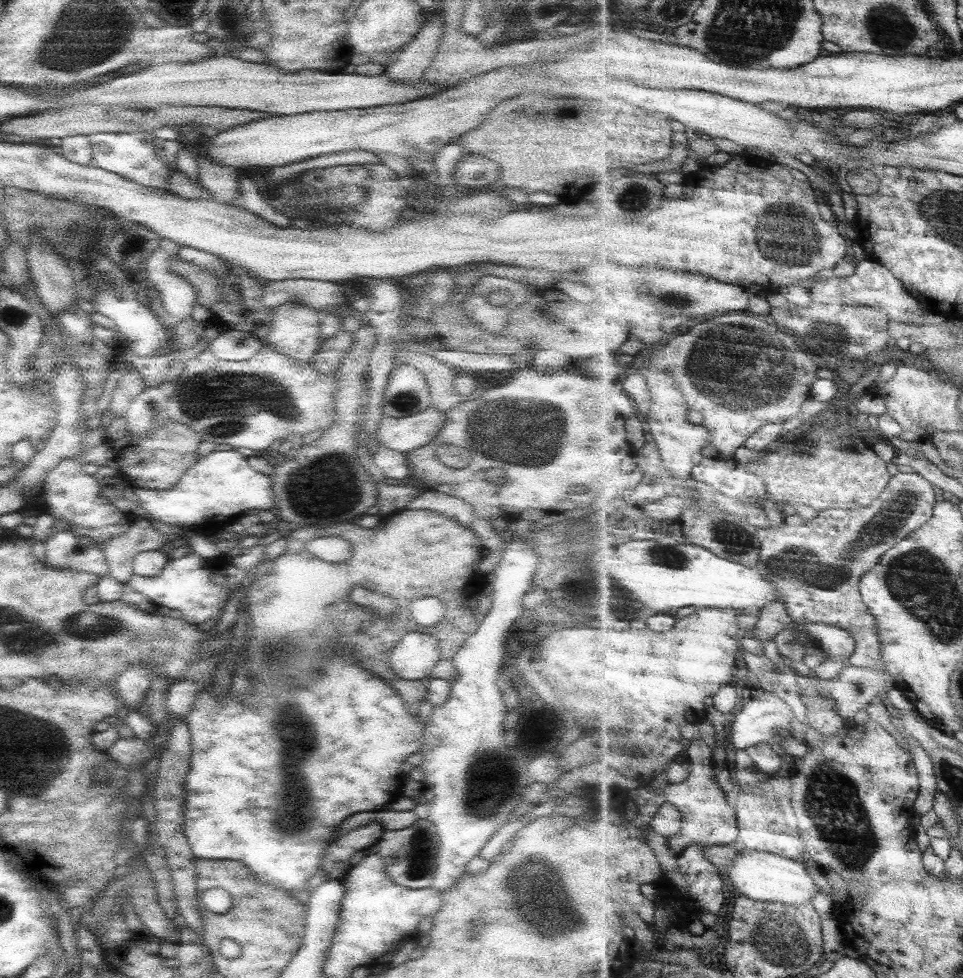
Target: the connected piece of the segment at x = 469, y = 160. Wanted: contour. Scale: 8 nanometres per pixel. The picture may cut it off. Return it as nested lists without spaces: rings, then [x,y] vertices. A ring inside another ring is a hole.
[[[466,154],[458,161],[454,171],[455,182],[466,188],[486,188],[499,182],[500,165],[485,156]]]

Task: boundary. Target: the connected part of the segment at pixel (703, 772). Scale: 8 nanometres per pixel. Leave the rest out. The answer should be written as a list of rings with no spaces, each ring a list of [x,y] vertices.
[[[702,739],[692,740],[688,748],[691,763],[690,780],[683,783],[671,783],[663,786],[661,793],[668,802],[674,803],[684,815],[682,830],[675,837],[669,838],[669,848],[677,854],[683,853],[693,844],[724,846],[740,843],[741,825],[737,807],[730,806],[726,791],[717,780],[715,769],[715,750]]]

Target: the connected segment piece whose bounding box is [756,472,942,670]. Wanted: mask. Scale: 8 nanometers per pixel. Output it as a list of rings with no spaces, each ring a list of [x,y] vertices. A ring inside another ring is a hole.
[[[898,473],[890,481],[889,487],[876,502],[868,508],[854,510],[834,508],[822,511],[805,525],[782,524],[779,527],[768,526],[763,530],[761,559],[756,567],[773,582],[781,592],[782,600],[787,604],[794,622],[826,623],[845,628],[853,633],[857,641],[855,655],[848,660],[850,669],[874,668],[887,670],[883,656],[880,624],[877,616],[865,603],[861,593],[861,582],[865,574],[871,572],[881,563],[882,557],[891,549],[902,543],[908,536],[932,520],[941,497],[934,485],[919,473]]]

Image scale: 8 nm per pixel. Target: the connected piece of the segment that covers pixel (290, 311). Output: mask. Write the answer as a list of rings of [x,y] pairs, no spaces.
[[[285,302],[280,306],[276,306],[274,312],[273,323],[270,325],[270,332],[266,342],[275,346],[278,352],[293,358],[293,360],[300,364],[309,362],[322,344],[319,338],[323,313],[299,304],[299,302]]]

